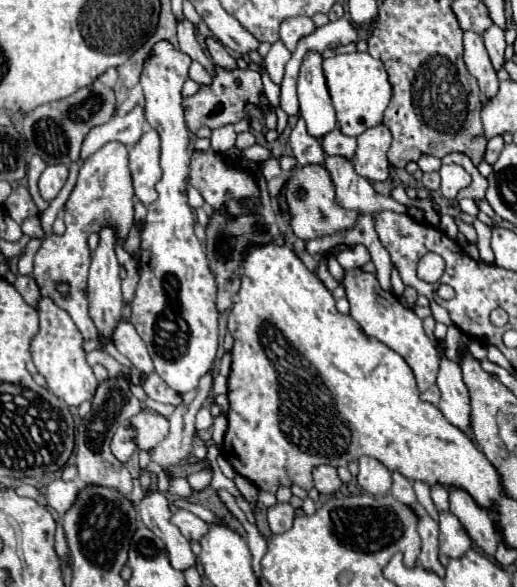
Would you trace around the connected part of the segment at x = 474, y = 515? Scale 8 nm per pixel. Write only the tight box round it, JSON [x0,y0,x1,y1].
[450,488,500,556]

